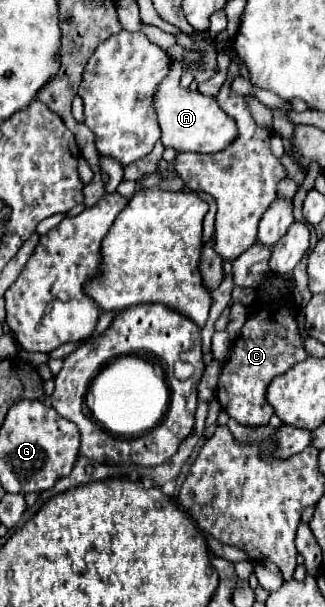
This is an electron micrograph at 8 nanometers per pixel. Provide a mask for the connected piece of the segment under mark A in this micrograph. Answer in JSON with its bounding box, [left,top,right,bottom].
[156,60,238,152]

